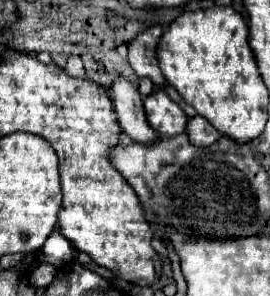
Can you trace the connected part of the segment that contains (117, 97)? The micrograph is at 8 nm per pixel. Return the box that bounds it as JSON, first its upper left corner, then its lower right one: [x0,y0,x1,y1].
[111,78,159,144]

